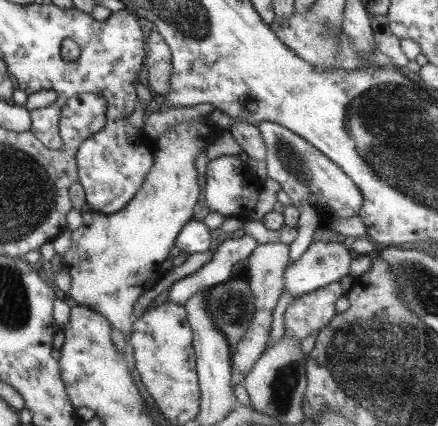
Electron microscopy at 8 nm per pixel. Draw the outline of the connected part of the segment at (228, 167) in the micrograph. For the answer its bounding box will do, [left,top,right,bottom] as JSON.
[204,155,263,221]

